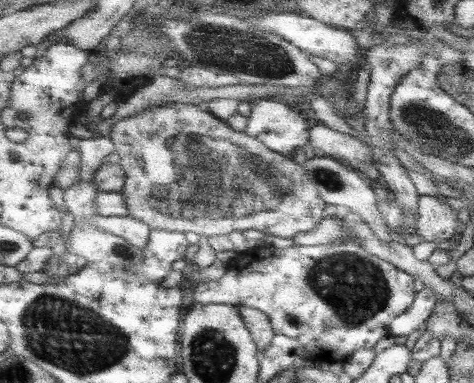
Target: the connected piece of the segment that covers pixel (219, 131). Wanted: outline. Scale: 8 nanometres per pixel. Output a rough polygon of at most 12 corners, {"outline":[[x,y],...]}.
{"outline":[[193,103],[111,127],[128,216],[294,239],[306,168]]}

